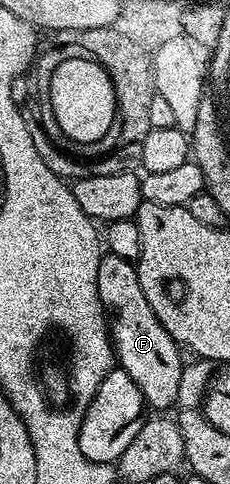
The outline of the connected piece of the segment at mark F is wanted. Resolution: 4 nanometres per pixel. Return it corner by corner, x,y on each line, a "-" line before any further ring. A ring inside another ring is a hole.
109,253
103,254
98,262
96,285
98,296
108,316
117,366
124,373
128,373
132,381
136,381
136,387
140,389
147,408
154,410
155,407
158,410
155,412
165,412
162,411
165,407
178,403
180,377
184,366
180,345
171,337
168,329
160,325
156,313
152,313
152,305
145,303
144,289
140,289
138,269
131,260

